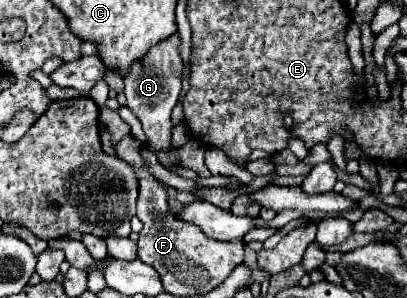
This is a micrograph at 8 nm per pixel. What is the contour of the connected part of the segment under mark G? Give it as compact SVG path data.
M175 33L169 39L165 39L163 43L151 47L151 51L143 57L143 61L133 63L129 75L125 77L127 107L141 121L143 133L149 141L149 151L157 155L157 161L165 169L181 167L179 157L169 153L173 149L173 145L171 145L171 129L173 129L171 111L181 93L181 71L183 71L183 63L179 57L179 35Z

